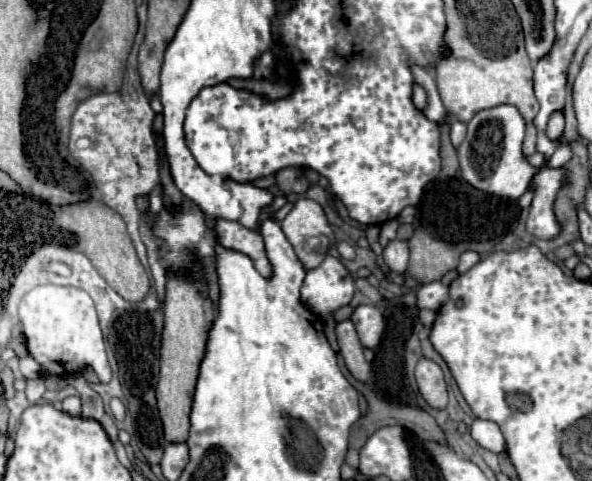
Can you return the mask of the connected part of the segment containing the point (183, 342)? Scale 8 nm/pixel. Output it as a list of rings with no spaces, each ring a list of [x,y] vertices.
[[[197,270],[197,280],[189,278],[169,278],[167,294],[165,294],[165,328],[161,342],[161,374],[159,374],[159,392],[157,406],[165,430],[165,440],[169,442],[185,442],[189,434],[189,414],[193,404],[193,392],[199,376],[199,366],[205,356],[205,344],[209,330],[215,320],[215,310],[207,298],[205,280],[201,278],[201,270]]]

